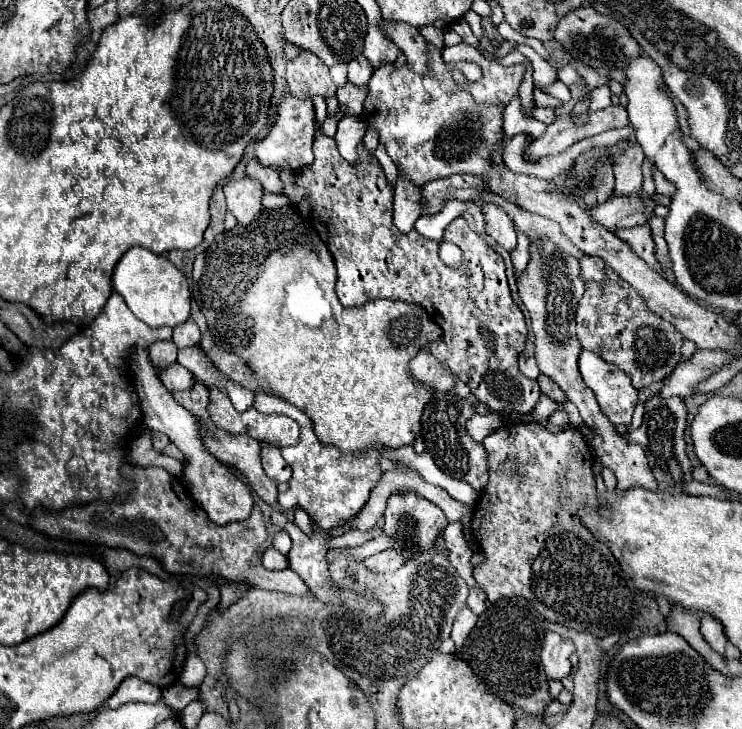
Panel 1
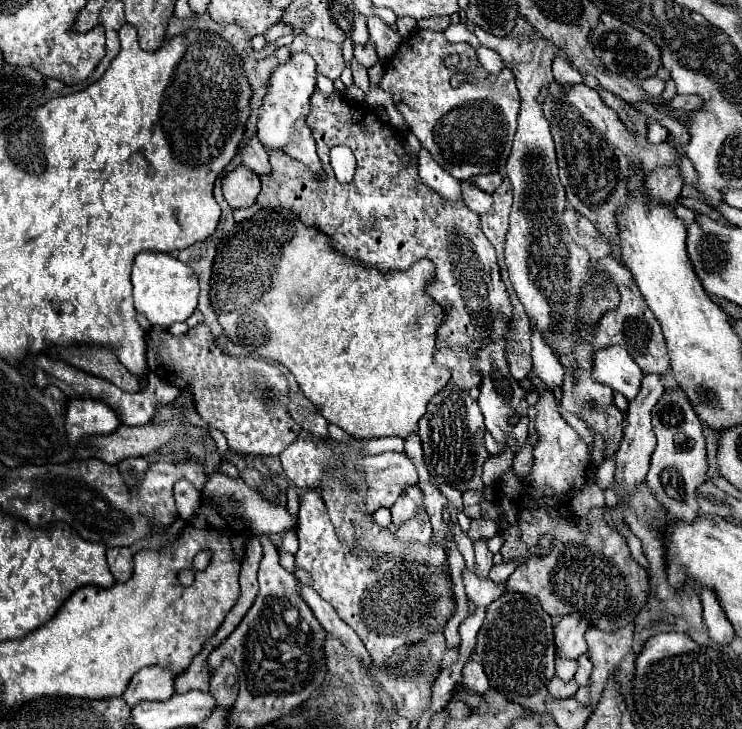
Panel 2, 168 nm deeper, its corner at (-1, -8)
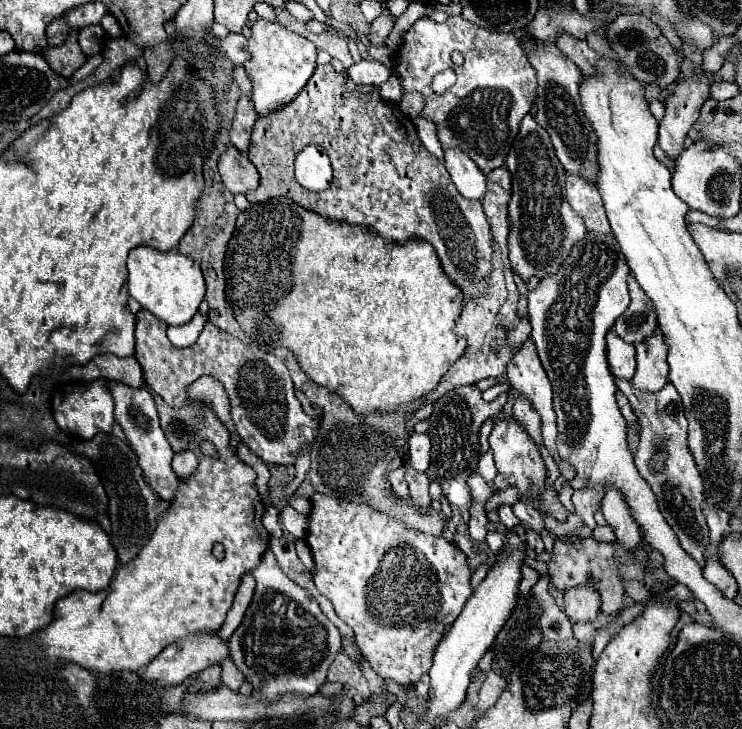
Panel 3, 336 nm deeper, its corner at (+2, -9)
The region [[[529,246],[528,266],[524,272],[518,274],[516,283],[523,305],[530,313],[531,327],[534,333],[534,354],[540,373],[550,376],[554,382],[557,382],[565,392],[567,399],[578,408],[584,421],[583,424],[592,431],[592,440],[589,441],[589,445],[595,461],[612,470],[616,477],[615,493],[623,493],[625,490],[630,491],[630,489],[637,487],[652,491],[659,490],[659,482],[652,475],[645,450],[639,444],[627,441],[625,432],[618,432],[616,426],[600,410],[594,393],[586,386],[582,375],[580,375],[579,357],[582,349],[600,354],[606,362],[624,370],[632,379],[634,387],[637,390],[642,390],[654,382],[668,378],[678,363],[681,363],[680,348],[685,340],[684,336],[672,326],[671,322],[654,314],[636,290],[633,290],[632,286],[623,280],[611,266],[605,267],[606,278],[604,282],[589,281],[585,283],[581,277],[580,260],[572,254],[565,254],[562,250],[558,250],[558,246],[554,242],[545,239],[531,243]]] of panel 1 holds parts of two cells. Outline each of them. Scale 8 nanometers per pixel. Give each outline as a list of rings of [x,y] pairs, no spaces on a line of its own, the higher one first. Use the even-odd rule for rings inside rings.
[[[540,240],[530,245],[530,260],[526,270],[516,277],[518,292],[523,305],[530,313],[534,333],[535,357],[541,374],[550,376],[573,402],[582,416],[583,424],[592,431],[589,445],[595,461],[612,470],[617,484],[615,493],[630,491],[632,488],[659,490],[659,482],[652,475],[645,450],[635,442],[626,439],[625,432],[618,432],[616,426],[602,413],[594,393],[582,379],[579,357],[582,345],[576,332],[576,309],[585,293],[585,280],[581,277],[580,260],[558,250],[550,240]]]
[[[611,266],[605,267],[606,278],[604,282],[589,281],[585,283],[585,293],[576,309],[576,332],[583,350],[589,350],[600,354],[606,362],[618,366],[624,370],[637,390],[642,390],[654,382],[668,378],[671,372],[681,363],[680,348],[684,342],[684,336],[667,322],[664,318],[654,314],[648,308],[644,299],[637,294],[632,286],[621,278]]]

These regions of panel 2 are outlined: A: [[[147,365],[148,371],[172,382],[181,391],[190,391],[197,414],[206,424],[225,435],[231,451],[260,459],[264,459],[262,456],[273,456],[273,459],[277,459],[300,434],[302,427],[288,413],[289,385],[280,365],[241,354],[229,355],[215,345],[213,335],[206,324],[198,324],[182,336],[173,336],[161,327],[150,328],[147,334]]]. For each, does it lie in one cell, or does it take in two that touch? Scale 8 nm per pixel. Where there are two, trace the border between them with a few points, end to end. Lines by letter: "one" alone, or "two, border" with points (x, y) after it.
A: one

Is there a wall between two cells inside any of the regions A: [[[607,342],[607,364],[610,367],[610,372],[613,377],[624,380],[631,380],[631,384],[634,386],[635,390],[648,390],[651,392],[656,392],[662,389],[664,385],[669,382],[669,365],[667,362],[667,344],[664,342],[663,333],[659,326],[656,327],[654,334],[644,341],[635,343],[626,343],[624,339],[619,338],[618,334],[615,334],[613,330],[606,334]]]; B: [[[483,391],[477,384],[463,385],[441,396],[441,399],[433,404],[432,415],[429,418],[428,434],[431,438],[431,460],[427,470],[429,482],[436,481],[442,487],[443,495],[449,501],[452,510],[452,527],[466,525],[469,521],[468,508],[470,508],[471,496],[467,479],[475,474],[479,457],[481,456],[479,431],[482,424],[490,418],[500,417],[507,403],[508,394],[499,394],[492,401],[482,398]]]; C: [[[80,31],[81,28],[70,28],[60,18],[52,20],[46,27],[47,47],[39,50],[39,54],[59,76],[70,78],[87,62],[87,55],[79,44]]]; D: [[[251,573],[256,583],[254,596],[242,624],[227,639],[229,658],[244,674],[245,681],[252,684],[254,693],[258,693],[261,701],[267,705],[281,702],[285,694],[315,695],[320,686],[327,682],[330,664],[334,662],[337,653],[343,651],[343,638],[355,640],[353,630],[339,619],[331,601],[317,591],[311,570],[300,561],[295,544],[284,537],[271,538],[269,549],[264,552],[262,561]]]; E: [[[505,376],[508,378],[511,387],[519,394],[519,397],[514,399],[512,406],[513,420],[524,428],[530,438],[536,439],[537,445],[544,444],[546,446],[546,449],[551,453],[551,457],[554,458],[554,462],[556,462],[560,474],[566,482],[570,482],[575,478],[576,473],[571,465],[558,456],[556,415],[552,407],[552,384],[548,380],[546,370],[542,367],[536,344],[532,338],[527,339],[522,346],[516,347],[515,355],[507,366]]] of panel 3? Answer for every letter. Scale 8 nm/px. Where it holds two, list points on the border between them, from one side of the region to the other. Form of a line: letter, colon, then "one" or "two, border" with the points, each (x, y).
A: two, border (634, 345), (636, 365), (631, 380)
B: one
C: two, border (70, 28), (59, 44), (47, 46)
D: two, border (269, 547), (279, 567), (317, 602), (321, 612), (343, 637)
E: two, border (519, 394), (522, 394), (539, 414), (543, 443)

